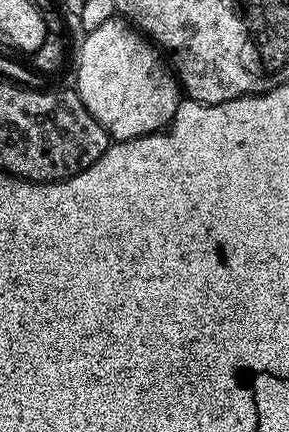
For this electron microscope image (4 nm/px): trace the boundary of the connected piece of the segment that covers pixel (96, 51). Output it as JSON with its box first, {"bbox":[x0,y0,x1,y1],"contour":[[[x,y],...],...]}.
{"bbox":[76,16,180,142],"contour":[[[121,16],[100,24],[100,28],[89,31],[85,37],[78,50],[76,83],[84,108],[88,108],[114,142],[127,142],[165,130],[176,116],[180,87],[173,69],[154,43]]]}

